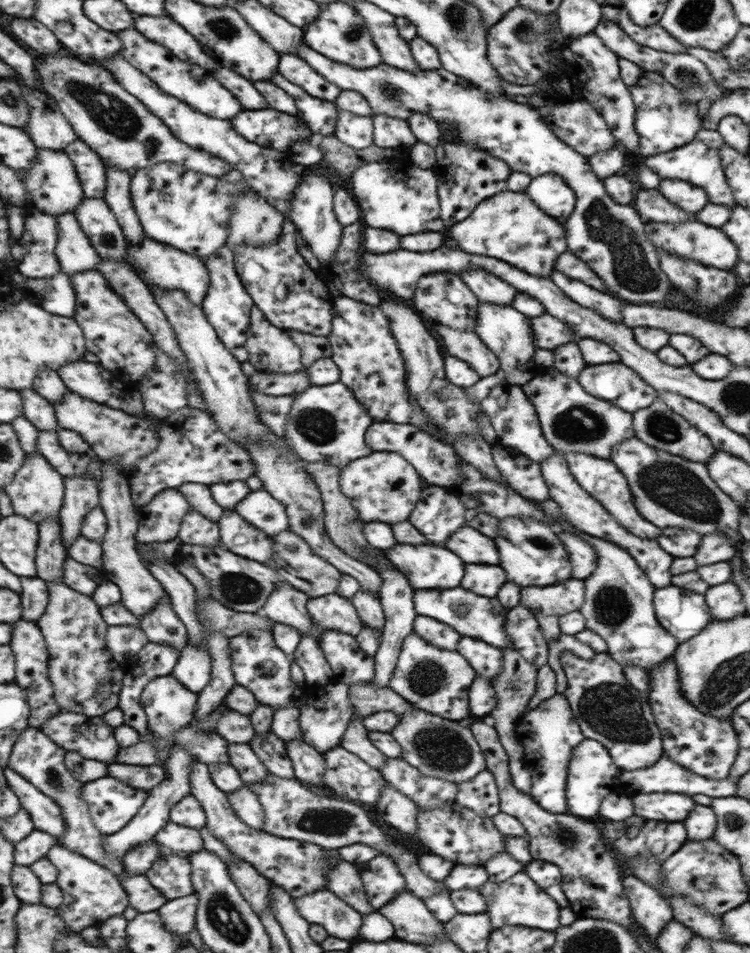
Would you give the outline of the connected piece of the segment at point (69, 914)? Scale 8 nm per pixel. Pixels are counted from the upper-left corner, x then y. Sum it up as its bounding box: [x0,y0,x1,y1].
[46,844,129,933]

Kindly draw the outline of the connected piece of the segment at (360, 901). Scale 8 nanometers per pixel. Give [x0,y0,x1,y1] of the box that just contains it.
[325,861,377,914]

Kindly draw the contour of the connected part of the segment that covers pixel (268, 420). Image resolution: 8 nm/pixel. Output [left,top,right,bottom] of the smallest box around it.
[250,389,295,437]

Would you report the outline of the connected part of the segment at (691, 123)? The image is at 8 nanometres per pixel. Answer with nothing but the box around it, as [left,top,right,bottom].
[629,71,702,157]

